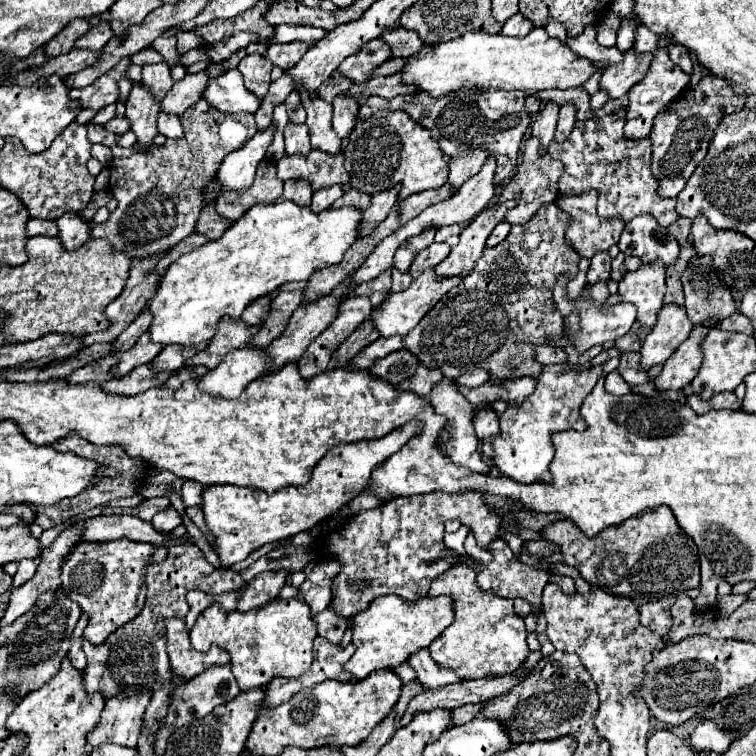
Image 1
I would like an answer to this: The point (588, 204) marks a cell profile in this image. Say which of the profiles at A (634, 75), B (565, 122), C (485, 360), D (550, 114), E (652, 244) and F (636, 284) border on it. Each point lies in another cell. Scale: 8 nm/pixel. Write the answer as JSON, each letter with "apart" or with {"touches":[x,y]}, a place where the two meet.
{"A":"apart","B":"apart","C":{"touches":[568,228]},"D":"apart","E":{"touches":[621,233]},"F":"apart"}

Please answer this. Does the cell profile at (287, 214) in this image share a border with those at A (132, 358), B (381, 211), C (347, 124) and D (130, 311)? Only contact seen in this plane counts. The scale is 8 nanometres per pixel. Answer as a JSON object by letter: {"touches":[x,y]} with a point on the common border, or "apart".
{"A":{"touches":[153,341]},"B":{"touches":[358,225]},"C":"apart","D":{"touches":[154,292]}}

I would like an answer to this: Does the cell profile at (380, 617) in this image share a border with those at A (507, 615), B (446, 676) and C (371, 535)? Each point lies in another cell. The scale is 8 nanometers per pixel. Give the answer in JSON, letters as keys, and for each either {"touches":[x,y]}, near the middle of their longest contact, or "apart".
{"A":{"touches":[452,611]},"B":{"touches":[415,651]},"C":{"touches":[383,595]}}

